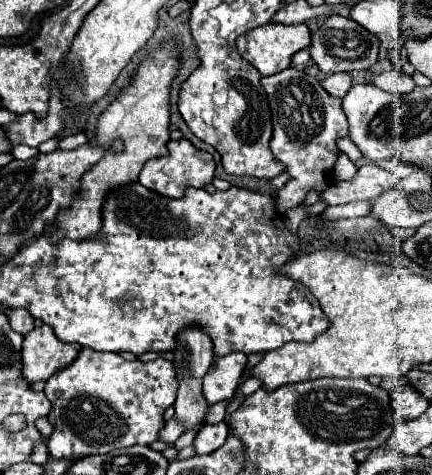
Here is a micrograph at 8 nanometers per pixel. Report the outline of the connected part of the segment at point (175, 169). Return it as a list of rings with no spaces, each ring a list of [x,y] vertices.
[[[187,139],[181,141],[169,141],[167,143],[169,155],[167,157],[157,157],[145,163],[141,175],[139,175],[139,183],[163,197],[171,197],[171,199],[179,199],[183,197],[187,187],[205,187],[213,181],[215,177],[215,161],[211,157],[211,153],[201,151],[197,147],[193,147]]]

